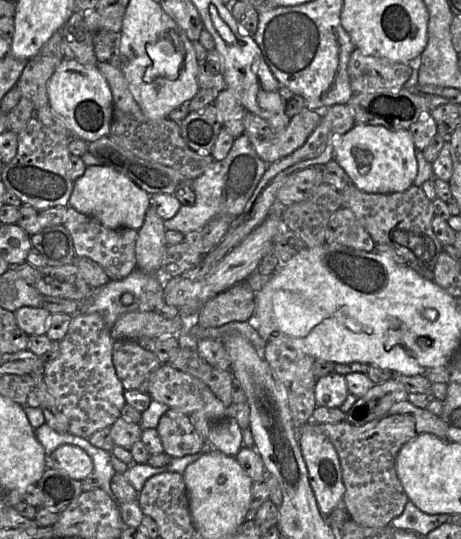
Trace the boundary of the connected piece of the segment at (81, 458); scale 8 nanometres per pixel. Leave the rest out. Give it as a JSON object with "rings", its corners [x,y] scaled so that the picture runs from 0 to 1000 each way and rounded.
{"rings":[[[154,824],[128,827],[106,848],[104,866],[139,874],[152,887],[176,892],[202,876],[202,857],[176,831]]]}

